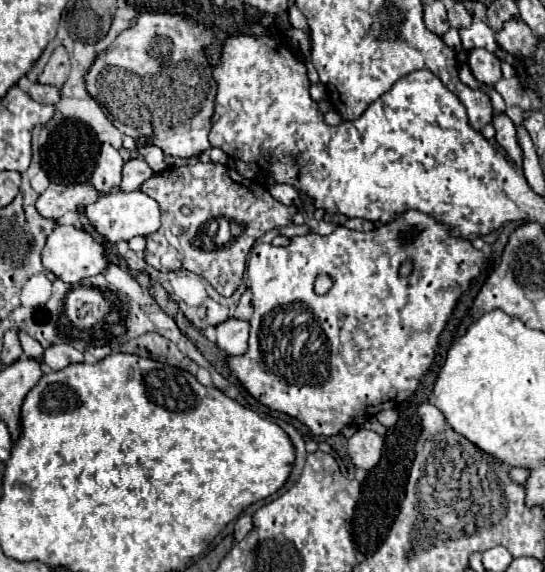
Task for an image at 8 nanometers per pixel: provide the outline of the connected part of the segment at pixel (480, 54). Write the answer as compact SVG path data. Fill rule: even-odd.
M474 48L474 52L468 54L468 64L478 82L494 86L502 78L500 60L492 52L486 52L484 48Z

